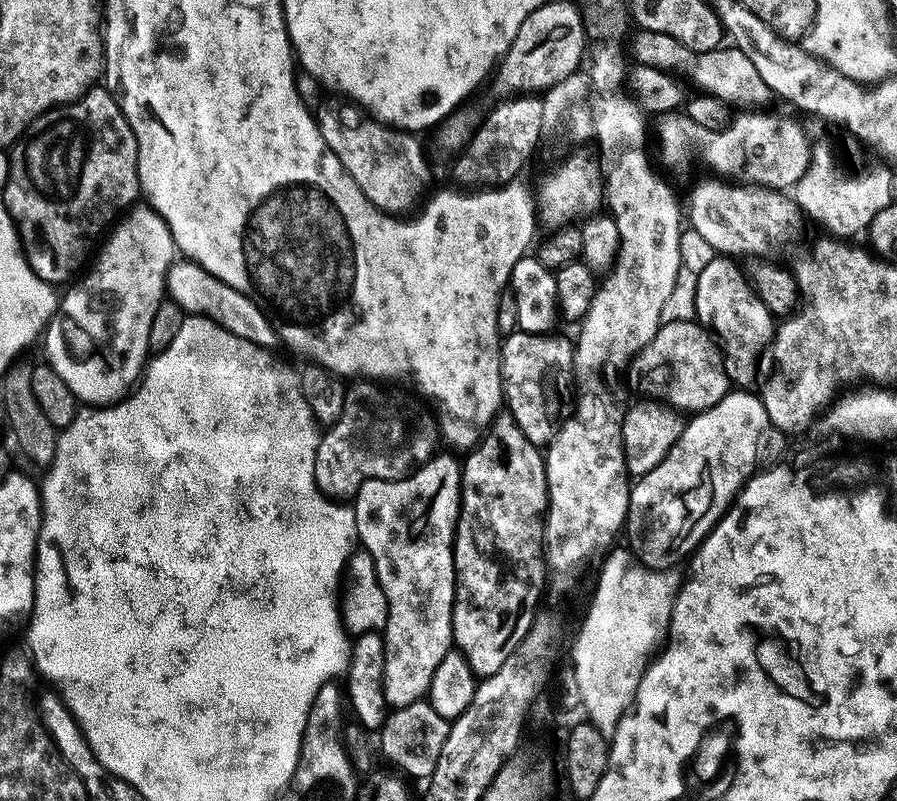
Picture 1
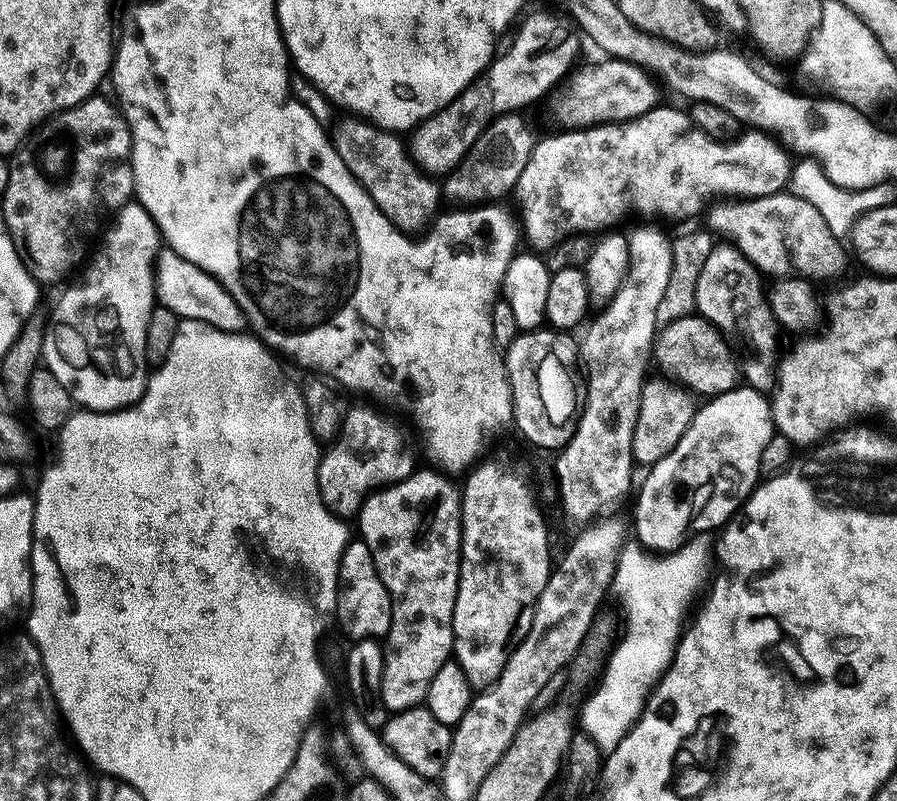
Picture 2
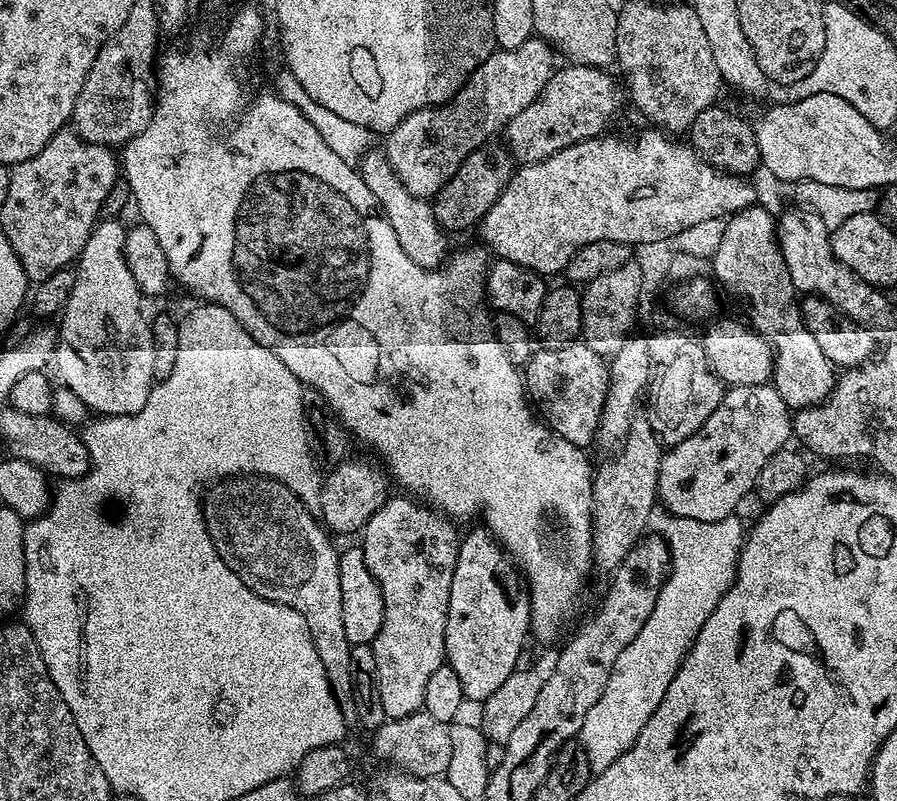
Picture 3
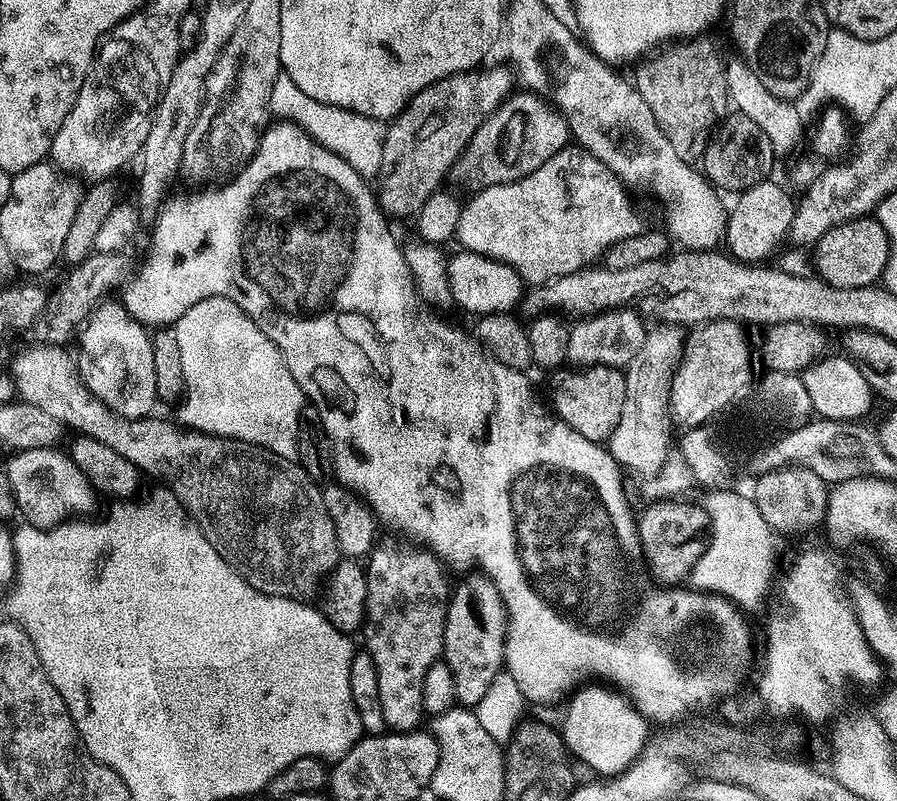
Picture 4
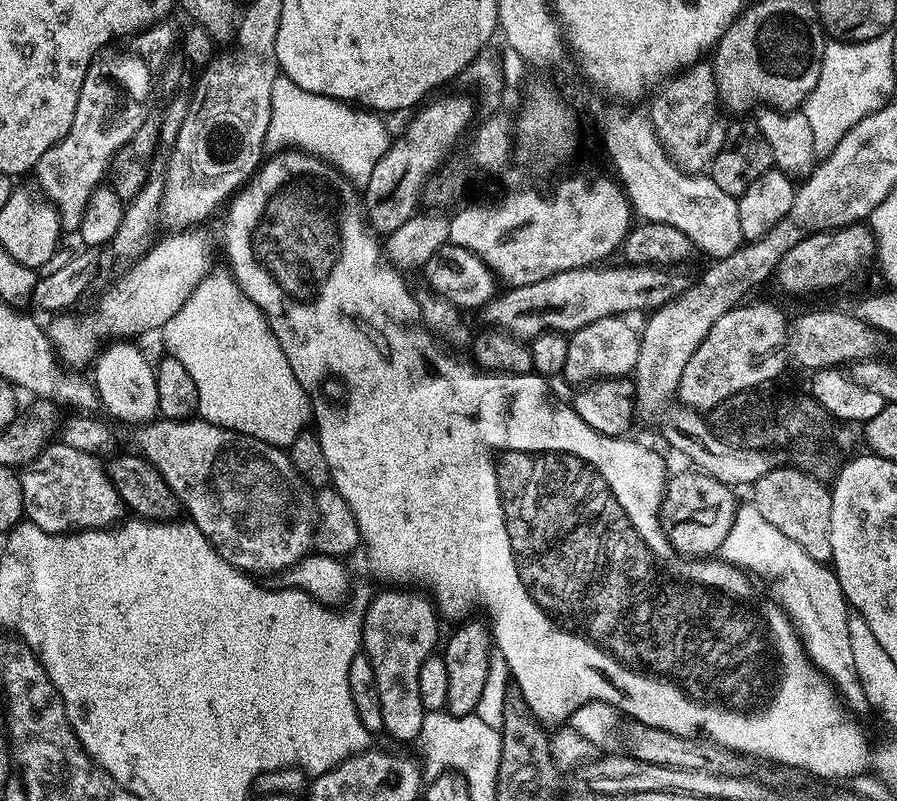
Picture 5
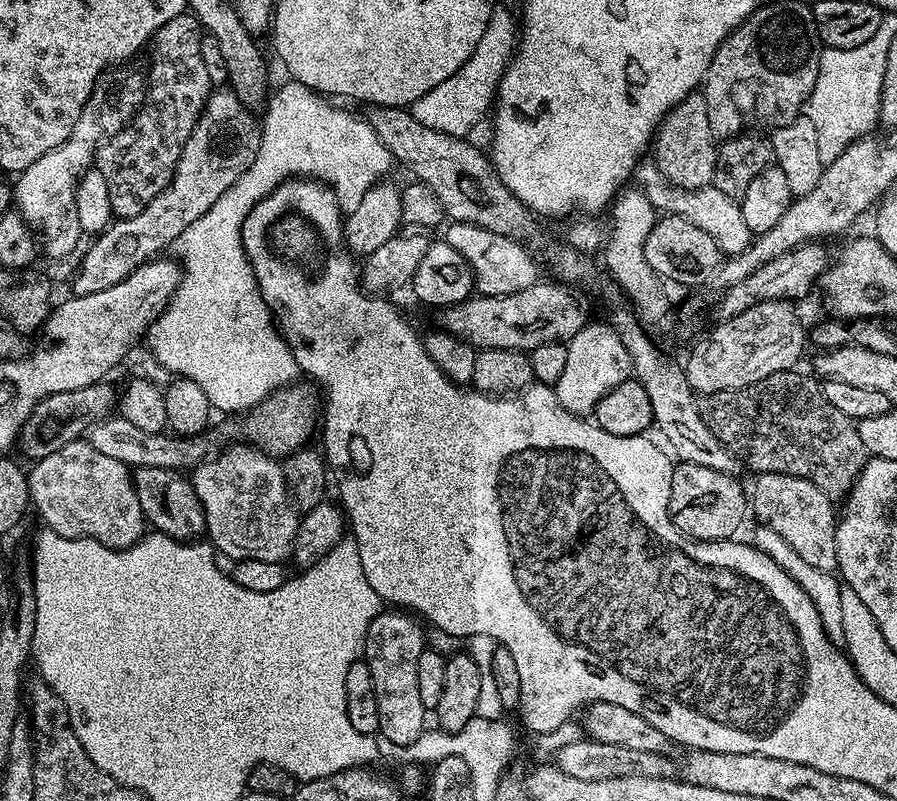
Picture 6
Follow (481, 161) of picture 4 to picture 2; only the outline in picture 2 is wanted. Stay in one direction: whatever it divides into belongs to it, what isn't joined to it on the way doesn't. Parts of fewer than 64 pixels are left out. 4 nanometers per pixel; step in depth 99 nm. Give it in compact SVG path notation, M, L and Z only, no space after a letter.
M611 58L601 60L601 64L577 67L551 93L547 101L548 112L553 122L560 124L556 126L564 130L579 130L595 128L598 124L623 124L625 120L636 120L657 107L656 86L647 71L629 61Z

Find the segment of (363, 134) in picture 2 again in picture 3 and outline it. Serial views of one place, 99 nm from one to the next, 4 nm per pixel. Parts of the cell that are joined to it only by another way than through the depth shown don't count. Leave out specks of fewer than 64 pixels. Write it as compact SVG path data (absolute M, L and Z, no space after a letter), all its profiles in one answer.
M369 150L358 161L358 171L362 182L370 186L370 194L374 194L377 209L382 213L384 220L390 222L390 230L394 230L398 246L402 246L406 258L429 270L441 267L450 255L447 240L449 237L435 220L433 205L425 197L410 194L410 190L402 186L398 174L394 174L394 166L390 166L383 151Z

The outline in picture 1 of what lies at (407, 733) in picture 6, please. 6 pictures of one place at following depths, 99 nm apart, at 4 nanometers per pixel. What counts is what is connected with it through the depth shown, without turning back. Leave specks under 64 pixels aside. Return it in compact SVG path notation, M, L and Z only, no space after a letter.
M448 452L421 463L402 480L362 482L354 497L356 538L359 547L374 558L378 582L382 582L388 603L388 617L382 633L386 654L382 686L389 709L410 706L425 699L442 658L454 648L452 607L456 601L456 567L452 548L456 545L456 523L460 517L462 464Z

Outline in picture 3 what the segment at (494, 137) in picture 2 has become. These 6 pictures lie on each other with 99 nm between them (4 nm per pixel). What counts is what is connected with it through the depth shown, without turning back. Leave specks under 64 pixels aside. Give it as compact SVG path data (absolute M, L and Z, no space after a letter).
M489 142L476 148L455 171L454 178L448 179L443 184L442 190L433 197L432 208L435 220L446 232L464 230L479 223L512 179L516 166L511 153L505 145L496 143Z

